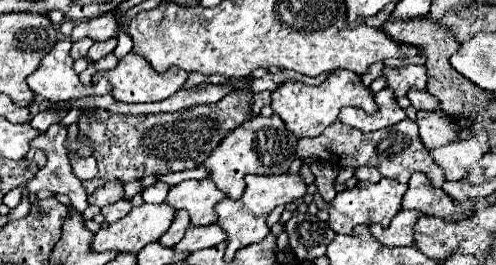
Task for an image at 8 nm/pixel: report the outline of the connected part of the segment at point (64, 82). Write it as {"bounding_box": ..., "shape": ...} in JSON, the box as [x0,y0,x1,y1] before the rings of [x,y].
{"bounding_box":[26,39,112,103],"shape":[[[68,39],[58,41],[52,51],[42,59],[40,67],[26,77],[28,87],[54,103],[66,103],[72,99],[88,97],[88,95],[106,95],[112,91],[108,83],[98,85],[82,85],[78,75],[72,71],[72,57],[70,57],[72,43]]]}

